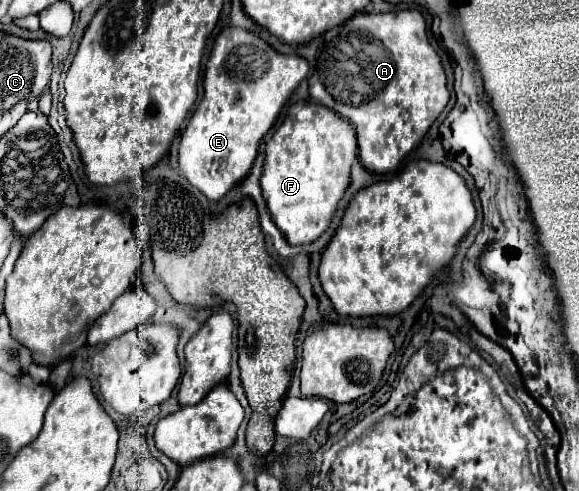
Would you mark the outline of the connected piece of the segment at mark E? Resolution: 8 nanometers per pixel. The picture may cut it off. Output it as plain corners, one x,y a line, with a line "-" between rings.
226,28
216,38
212,54
206,62
204,96
194,110
186,130
180,136
180,172
194,184
208,200
220,200
234,184
244,180
258,154
258,144
274,126
280,110
290,100
298,84
308,76
308,62
300,56
284,56
270,48
264,40
244,28

